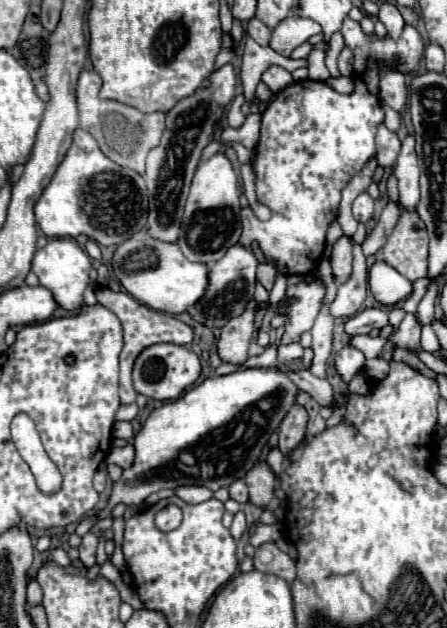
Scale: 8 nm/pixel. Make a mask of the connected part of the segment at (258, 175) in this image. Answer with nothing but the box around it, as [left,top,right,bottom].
[239,19,425,291]

